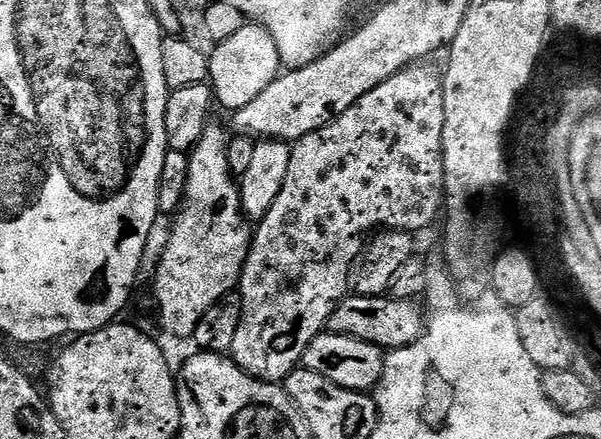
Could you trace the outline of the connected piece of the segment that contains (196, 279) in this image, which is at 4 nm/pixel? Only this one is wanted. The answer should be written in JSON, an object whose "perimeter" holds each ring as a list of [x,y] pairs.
{"perimeter":[[[210,122],[193,151],[188,153],[185,196],[175,213],[177,221],[153,280],[153,300],[161,315],[161,328],[169,336],[192,337],[203,314],[241,283],[241,271],[251,243],[251,228],[241,211],[238,181],[227,166],[228,149],[227,135],[216,122]]]}

